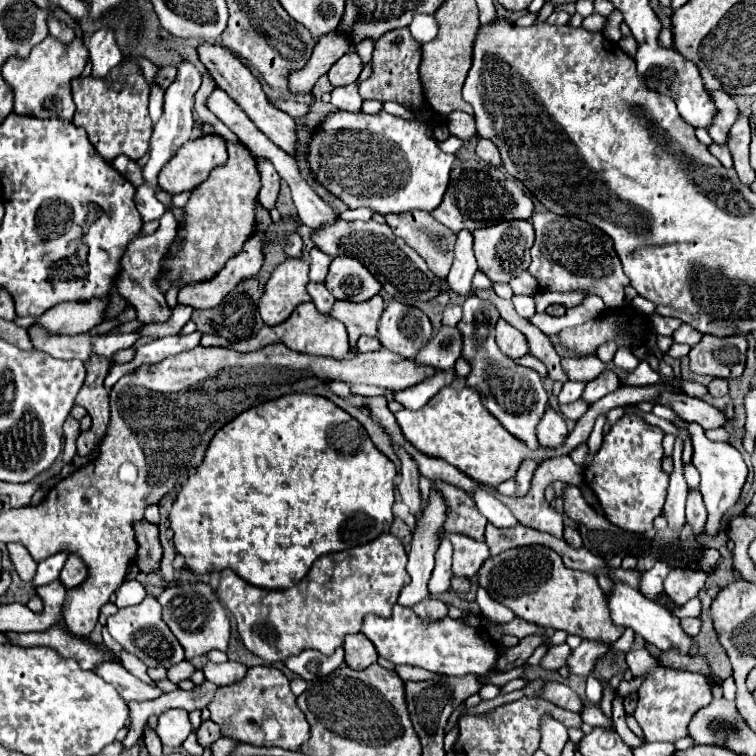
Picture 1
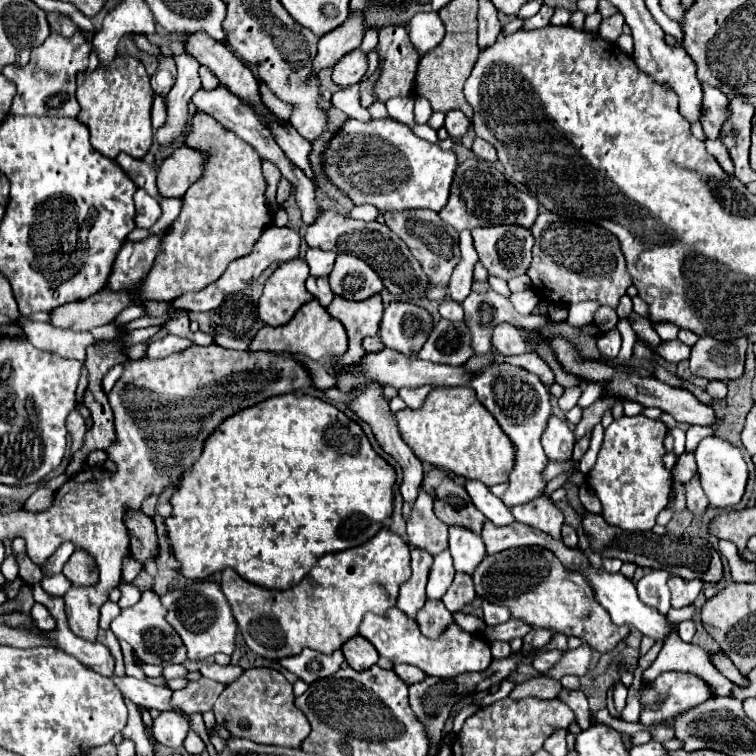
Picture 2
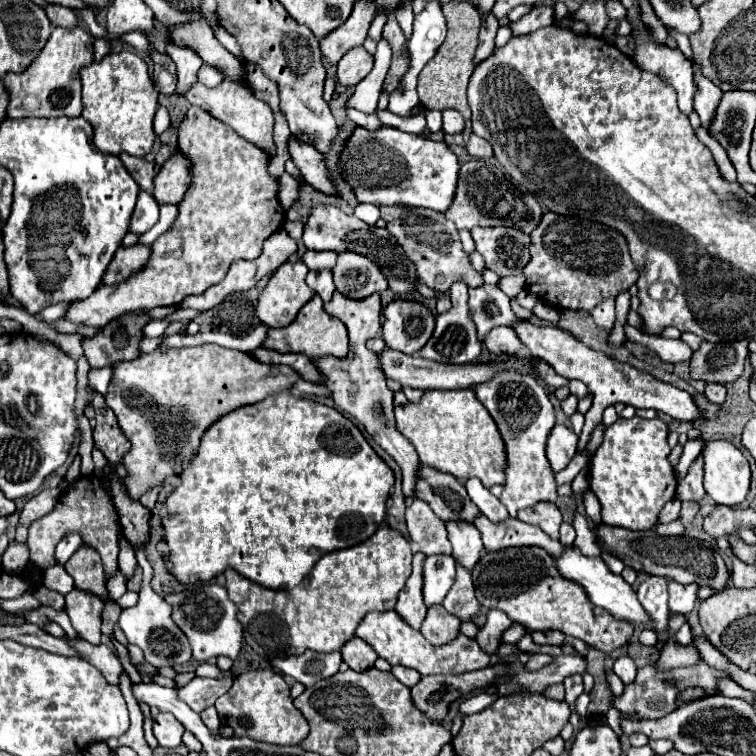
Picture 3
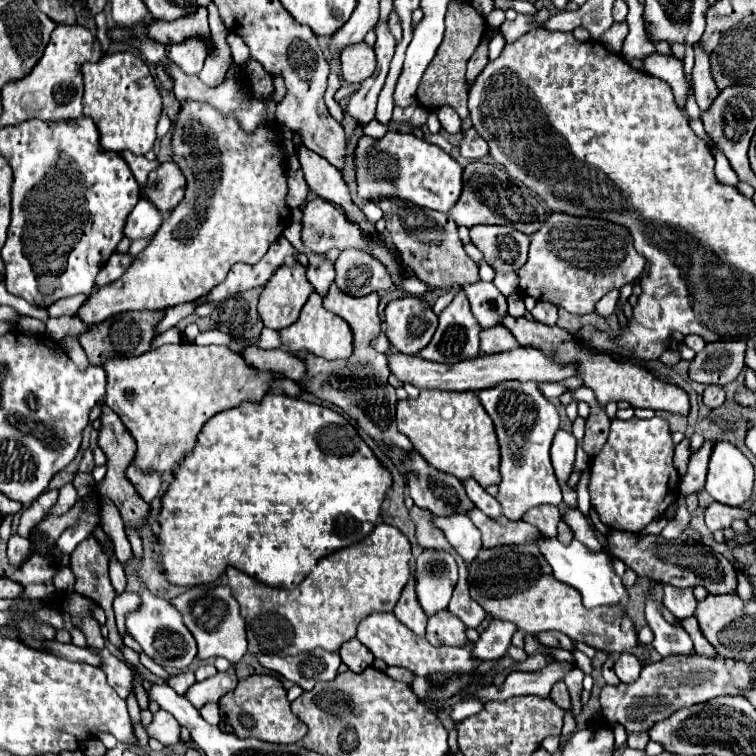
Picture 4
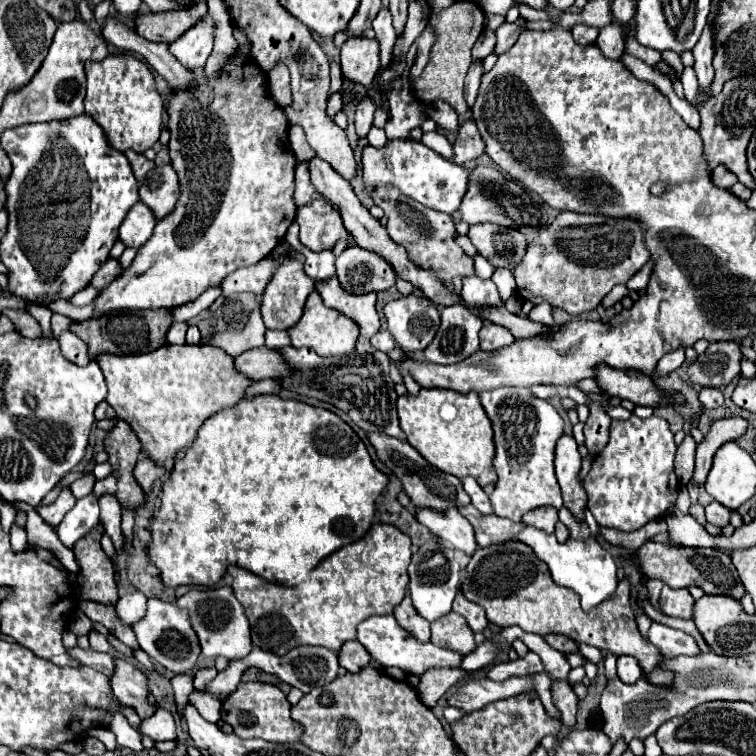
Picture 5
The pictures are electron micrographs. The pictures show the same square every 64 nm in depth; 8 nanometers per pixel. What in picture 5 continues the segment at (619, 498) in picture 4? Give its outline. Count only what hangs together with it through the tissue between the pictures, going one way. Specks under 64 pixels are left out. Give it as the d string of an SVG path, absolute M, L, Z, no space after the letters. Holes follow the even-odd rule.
M658 416L612 420L610 440L594 458L592 470L584 478L588 492L588 510L600 526L616 530L638 530L650 520L662 518L678 498L678 478L674 474L674 434L668 422Z

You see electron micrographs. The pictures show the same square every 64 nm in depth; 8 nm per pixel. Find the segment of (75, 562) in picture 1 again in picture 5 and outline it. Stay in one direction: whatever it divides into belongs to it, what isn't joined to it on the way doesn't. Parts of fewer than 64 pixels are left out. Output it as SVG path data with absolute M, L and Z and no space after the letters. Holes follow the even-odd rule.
M96 524L86 536L74 544L74 554L80 564L80 574L76 576L76 590L82 600L116 604L118 590L114 582L114 566L100 546L104 526Z

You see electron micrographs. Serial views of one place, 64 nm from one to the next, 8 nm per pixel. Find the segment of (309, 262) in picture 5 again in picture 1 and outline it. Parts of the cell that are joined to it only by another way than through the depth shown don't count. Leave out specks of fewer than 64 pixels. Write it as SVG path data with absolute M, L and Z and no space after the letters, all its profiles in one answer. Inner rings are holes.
M308 282L308 294L312 296L312 302L316 304L316 308L322 314L328 314L332 310L332 304L336 302L336 298L328 292L328 288L324 286L324 282Z

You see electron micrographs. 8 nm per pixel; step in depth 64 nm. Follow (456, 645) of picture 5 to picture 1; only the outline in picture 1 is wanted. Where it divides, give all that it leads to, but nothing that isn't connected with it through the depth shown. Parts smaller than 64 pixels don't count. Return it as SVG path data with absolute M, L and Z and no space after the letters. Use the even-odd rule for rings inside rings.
M428 596L420 604L416 604L414 612L416 612L416 616L420 616L424 622L430 624L430 622L436 622L436 620L446 618L448 616L448 606L442 600Z

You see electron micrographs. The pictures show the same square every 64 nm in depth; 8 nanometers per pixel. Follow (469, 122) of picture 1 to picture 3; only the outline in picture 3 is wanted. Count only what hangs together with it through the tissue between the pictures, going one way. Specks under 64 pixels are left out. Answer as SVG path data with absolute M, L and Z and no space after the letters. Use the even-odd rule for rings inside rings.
M444 110L442 112L442 122L444 122L442 130L446 134L460 134L464 130L464 118L456 110Z

